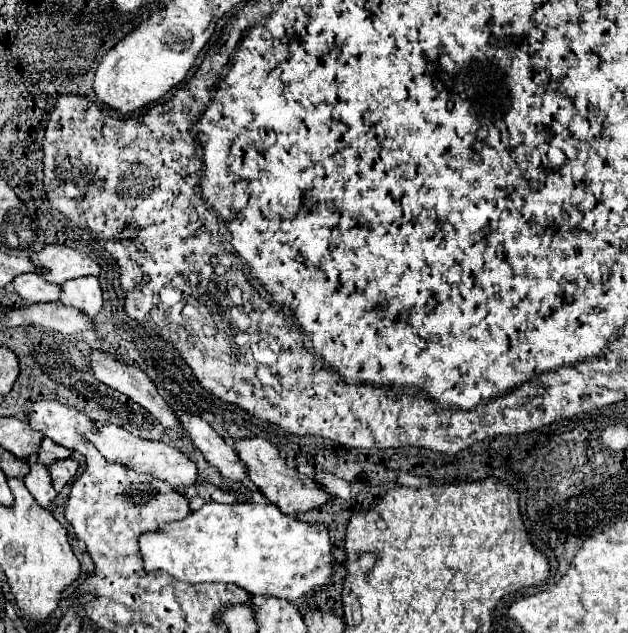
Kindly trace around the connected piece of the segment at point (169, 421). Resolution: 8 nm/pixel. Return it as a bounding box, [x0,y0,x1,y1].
[90,350,180,430]

